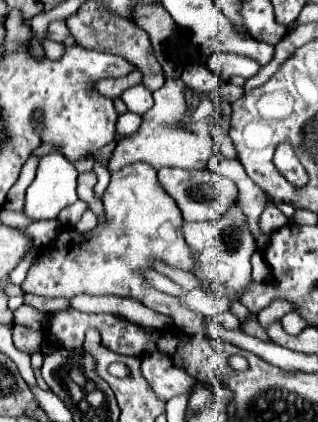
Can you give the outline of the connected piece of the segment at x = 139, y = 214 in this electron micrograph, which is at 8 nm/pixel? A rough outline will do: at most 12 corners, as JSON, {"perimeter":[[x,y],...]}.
{"perimeter":[[156,170],[114,172],[104,224],[60,228],[22,290],[134,298],[190,334],[204,317],[152,288],[192,272],[184,220]]}

